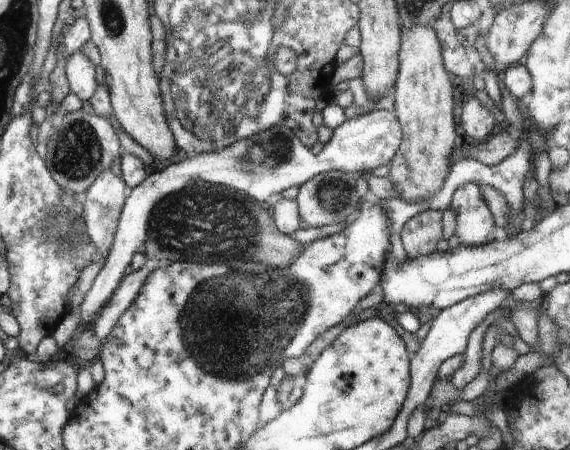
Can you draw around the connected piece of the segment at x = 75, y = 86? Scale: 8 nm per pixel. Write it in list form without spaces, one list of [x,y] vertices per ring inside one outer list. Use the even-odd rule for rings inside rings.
[[[82,50],[75,51],[66,57],[65,72],[70,92],[74,92],[82,102],[91,99],[98,88],[95,65],[83,54]]]

